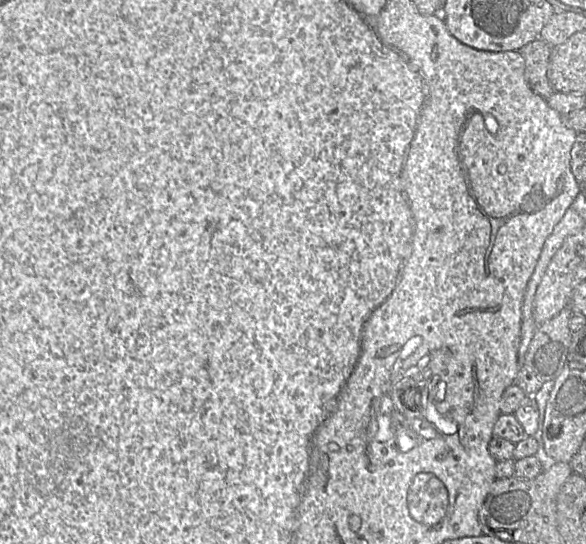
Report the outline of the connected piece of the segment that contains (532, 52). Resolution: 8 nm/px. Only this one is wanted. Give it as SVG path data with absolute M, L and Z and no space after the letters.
M536 39L517 50L525 60L525 75L530 88L544 99L557 92L547 77L552 47Z

